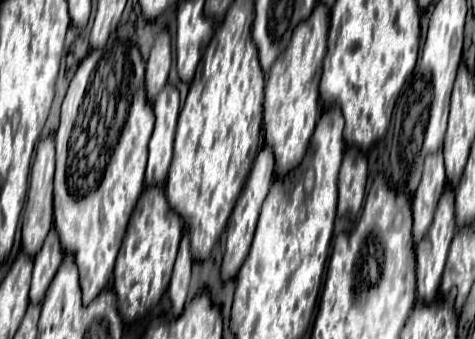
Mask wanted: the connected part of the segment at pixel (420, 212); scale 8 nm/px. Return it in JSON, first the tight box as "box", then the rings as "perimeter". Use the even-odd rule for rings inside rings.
{"box":[413,151,445,243],"perimeter":[[[443,151],[427,155],[423,163],[423,177],[413,197],[413,239],[415,243],[427,233],[437,201],[445,189],[445,167],[443,167]]]}

